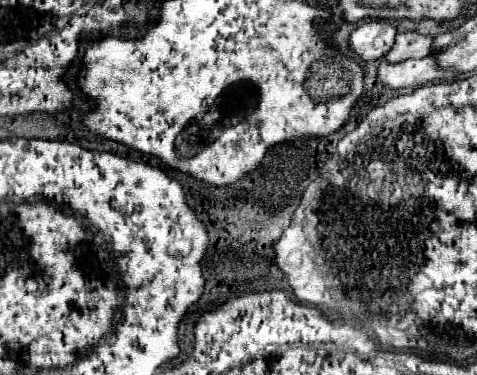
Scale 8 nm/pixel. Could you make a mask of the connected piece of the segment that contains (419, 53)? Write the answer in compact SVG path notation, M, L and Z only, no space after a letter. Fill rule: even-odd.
M409 31L409 33L397 33L395 45L385 55L385 59L391 63L399 63L405 59L423 59L431 53L433 53L433 37Z

